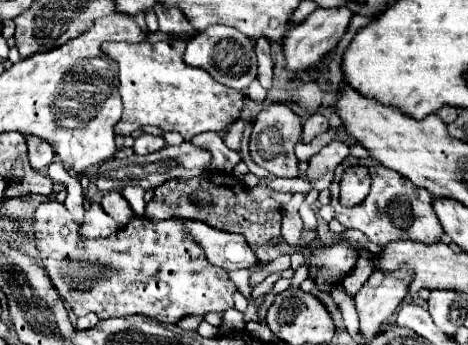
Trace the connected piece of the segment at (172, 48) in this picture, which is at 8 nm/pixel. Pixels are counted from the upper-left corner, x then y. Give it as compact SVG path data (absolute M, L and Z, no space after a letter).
M166 40L166 42L106 42L104 54L120 66L120 96L122 96L122 122L116 126L116 132L130 136L140 126L156 126L160 130L174 130L190 140L200 132L222 132L226 134L230 124L238 120L242 112L244 92L232 90L212 76L206 70L188 66L182 56L186 42Z

